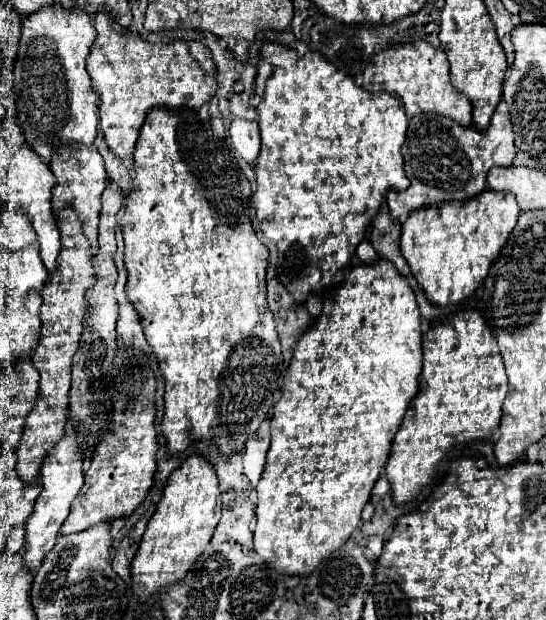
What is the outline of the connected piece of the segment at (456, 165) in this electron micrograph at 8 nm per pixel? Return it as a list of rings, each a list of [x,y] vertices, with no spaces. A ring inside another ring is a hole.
[[[496,111],[488,129],[478,131],[476,127],[460,125],[440,113],[422,113],[410,119],[406,141],[402,145],[404,171],[410,179],[410,187],[404,191],[388,189],[386,203],[390,215],[400,221],[414,209],[434,205],[442,201],[462,201],[476,197],[486,189],[486,173],[490,167],[506,167],[516,157],[514,131],[508,113]]]

